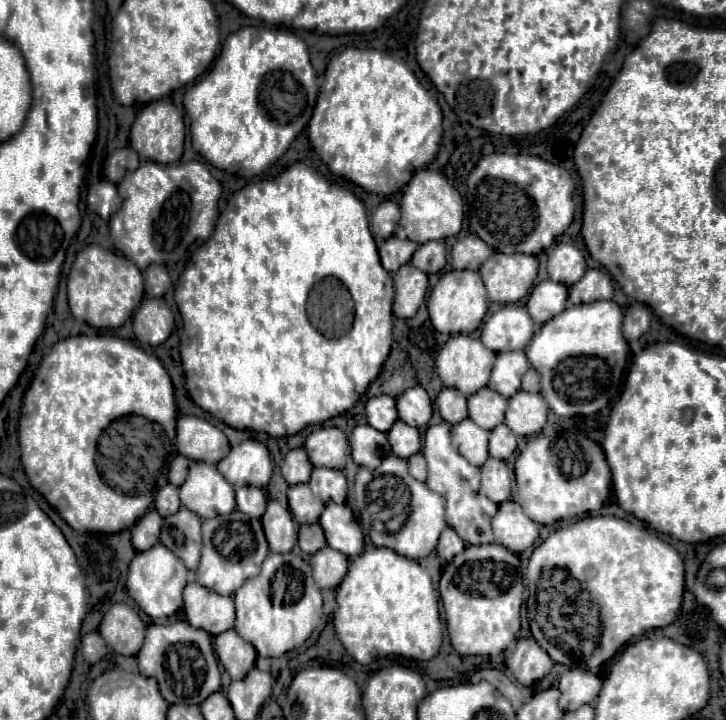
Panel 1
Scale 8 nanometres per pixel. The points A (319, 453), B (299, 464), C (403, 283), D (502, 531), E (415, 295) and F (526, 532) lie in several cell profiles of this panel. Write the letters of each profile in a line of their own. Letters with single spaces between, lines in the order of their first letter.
A
B
C E
D F

